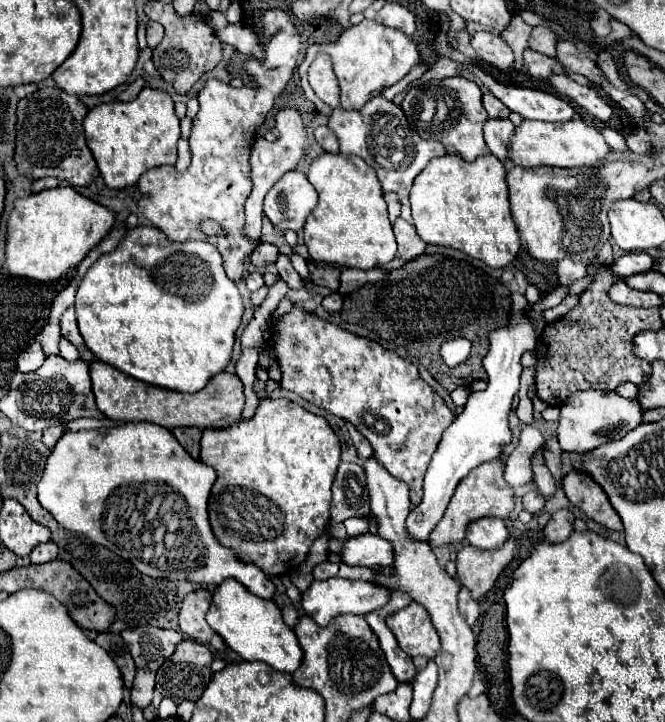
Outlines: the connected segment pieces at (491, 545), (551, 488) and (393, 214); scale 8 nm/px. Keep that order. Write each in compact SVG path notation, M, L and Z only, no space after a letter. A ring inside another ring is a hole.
M477 518L467 526L467 542L481 550L495 550L501 548L507 540L509 532L505 520L501 518Z
M537 454L537 458L535 458L533 472L535 472L533 482L537 484L539 492L541 492L543 496L551 496L551 494L555 492L555 482L553 482L553 478L551 478L551 474L549 474L547 466L543 464L543 456L541 456L541 454Z
M385 194L385 200L387 200L387 206L389 206L389 220L391 220L391 224L399 218L399 214L401 214L401 204L399 204L399 198L397 198L397 194Z

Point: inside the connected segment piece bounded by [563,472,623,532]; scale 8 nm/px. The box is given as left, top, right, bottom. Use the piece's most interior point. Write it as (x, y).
(582, 492)

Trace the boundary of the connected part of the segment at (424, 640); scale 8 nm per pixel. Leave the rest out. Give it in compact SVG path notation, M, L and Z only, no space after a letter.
M411 602L395 614L389 614L387 626L395 634L401 650L409 656L435 658L437 650L441 648L439 634L431 624L427 610L417 602Z

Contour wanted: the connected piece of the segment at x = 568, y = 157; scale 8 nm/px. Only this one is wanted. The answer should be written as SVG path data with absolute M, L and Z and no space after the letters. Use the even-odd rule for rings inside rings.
M523 120L517 128L513 138L507 144L509 160L523 168L535 166L557 166L557 168L581 168L581 166L595 166L599 160L607 158L611 148L603 140L601 132L589 126L583 120L567 120L567 122L535 122Z

